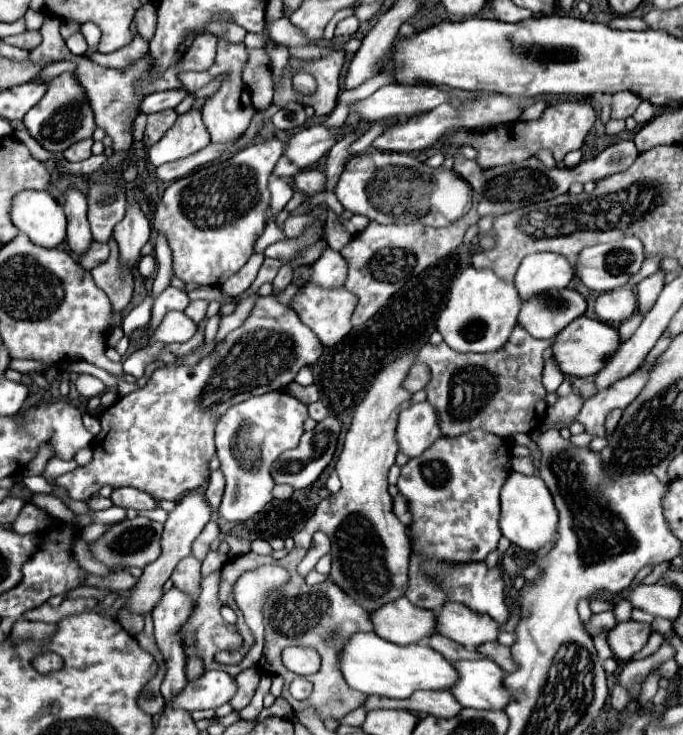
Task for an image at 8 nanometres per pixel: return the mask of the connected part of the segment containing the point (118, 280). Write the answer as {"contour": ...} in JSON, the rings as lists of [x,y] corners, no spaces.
{"contour":[[[115,240],[109,242],[111,250],[111,256],[107,262],[103,262],[103,266],[97,266],[91,270],[93,274],[93,280],[95,284],[107,294],[107,298],[111,300],[111,306],[113,306],[113,312],[121,312],[129,302],[131,302],[131,296],[133,296],[133,278],[129,274],[121,274],[119,270],[119,250],[117,250],[117,244]]]}

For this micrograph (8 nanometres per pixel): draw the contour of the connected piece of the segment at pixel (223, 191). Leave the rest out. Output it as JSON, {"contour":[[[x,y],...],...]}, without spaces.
{"contour":[[[281,140],[251,144],[227,160],[217,160],[171,182],[157,204],[153,228],[163,232],[173,250],[175,276],[183,282],[219,286],[251,258],[255,240],[265,230],[269,176],[283,154]]]}

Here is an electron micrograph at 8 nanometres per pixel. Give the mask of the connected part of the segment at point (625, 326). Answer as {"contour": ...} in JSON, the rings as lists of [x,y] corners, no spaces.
{"contour":[[[635,312],[627,322],[623,322],[621,326],[619,326],[619,334],[621,334],[621,338],[623,340],[627,340],[627,338],[631,338],[631,334],[639,328],[639,322],[643,320],[643,314],[641,312]]]}

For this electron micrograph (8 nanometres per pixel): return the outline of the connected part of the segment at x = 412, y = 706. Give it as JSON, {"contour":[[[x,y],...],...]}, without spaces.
{"contour":[[[419,690],[407,700],[391,700],[383,696],[369,696],[365,702],[367,710],[377,708],[405,708],[415,714],[431,714],[437,718],[451,718],[463,710],[451,692],[435,692],[435,690]]]}

